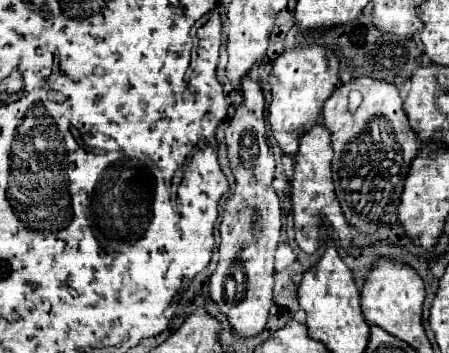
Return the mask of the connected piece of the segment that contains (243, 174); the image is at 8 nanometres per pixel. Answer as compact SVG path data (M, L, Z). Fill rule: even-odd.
M246 75L242 79L242 101L236 107L234 117L230 119L230 125L226 129L226 145L228 145L228 159L232 173L236 177L236 187L234 187L234 199L228 199L226 203L226 215L222 217L220 223L220 257L218 257L218 267L210 277L210 297L218 303L220 311L228 315L232 329L242 335L258 335L266 327L268 319L268 309L272 305L272 287L274 287L274 253L276 245L280 241L280 231L282 231L282 211L280 211L280 199L272 187L274 179L274 155L268 143L268 129L266 129L266 117L264 117L264 93L262 87L256 79Z

